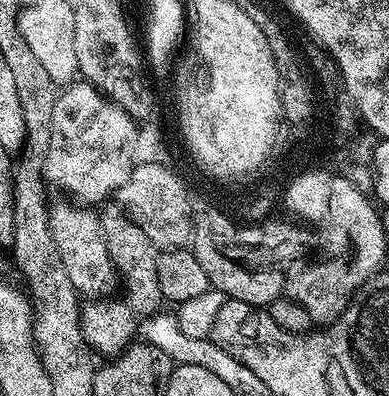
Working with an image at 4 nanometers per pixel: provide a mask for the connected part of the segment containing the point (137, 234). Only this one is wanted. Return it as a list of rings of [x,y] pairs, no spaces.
[[[117,212],[101,214],[102,229],[108,239],[108,251],[112,263],[118,268],[119,278],[124,282],[124,289],[126,285],[126,293],[130,296],[135,310],[130,305],[106,305],[110,303],[86,303],[80,309],[82,334],[85,335],[91,350],[97,351],[99,354],[101,354],[100,352],[110,353],[106,355],[117,355],[129,348],[140,329],[138,313],[149,314],[151,311],[157,310],[161,306],[158,304],[163,304],[164,301],[160,283],[156,279],[159,250],[131,217],[125,212]]]

